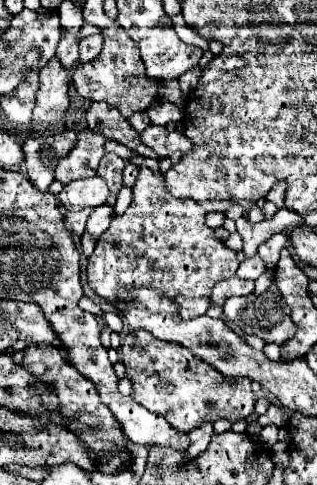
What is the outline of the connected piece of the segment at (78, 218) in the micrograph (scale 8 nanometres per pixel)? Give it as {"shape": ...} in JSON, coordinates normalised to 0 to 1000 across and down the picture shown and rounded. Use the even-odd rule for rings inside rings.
{"shape":[[[271,427],[271,431],[259,431],[259,435],[208,435],[208,439],[202,439],[202,460],[208,460],[208,468],[215,468],[233,485],[252,489],[252,485],[265,480],[265,468],[271,468],[271,456],[278,456],[284,439],[290,439],[284,427]]]}

